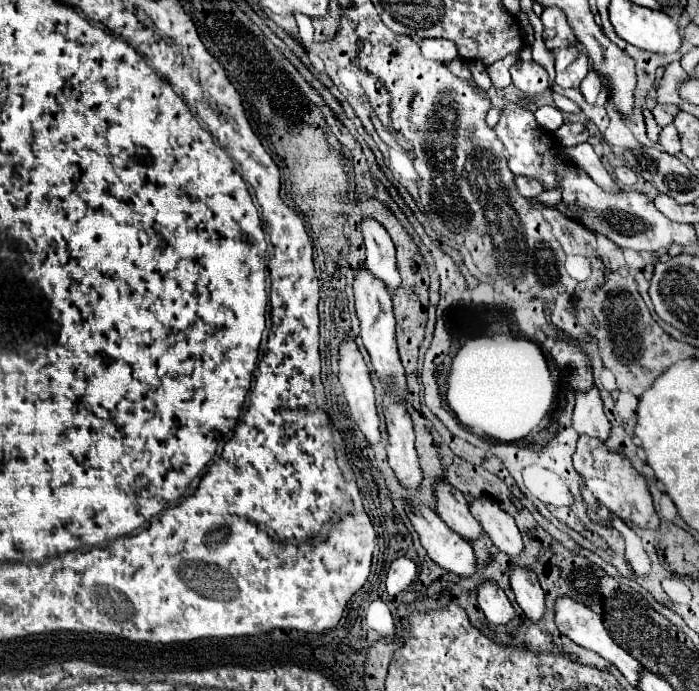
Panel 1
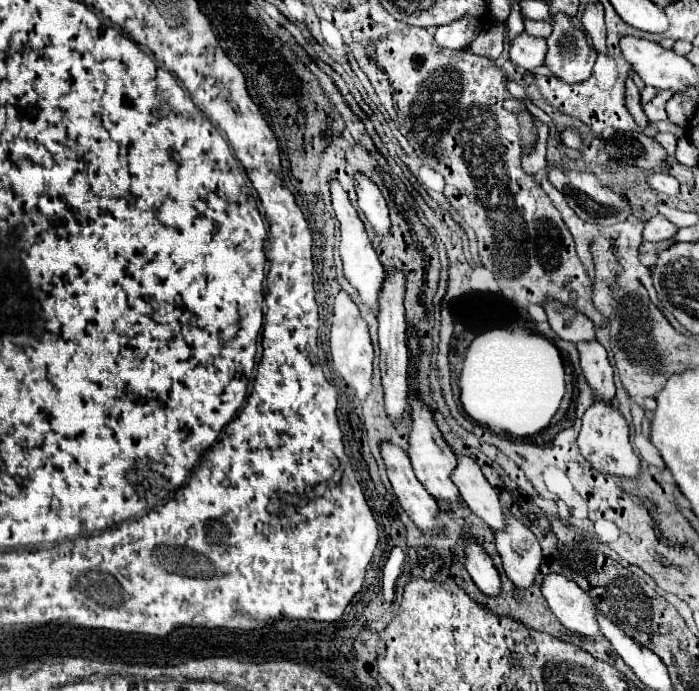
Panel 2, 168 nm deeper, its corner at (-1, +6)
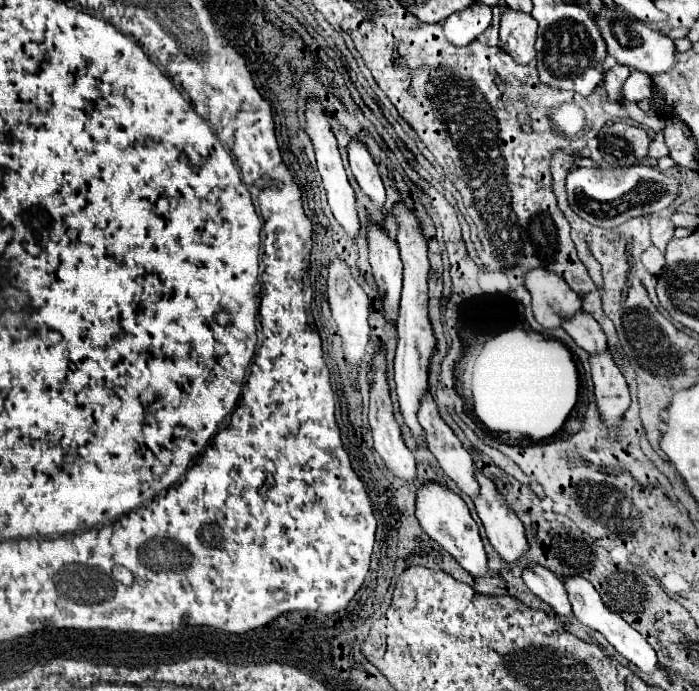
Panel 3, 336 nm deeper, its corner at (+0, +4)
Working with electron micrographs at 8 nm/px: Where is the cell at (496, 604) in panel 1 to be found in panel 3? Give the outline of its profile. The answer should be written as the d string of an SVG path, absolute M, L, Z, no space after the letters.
M425 484L417 492L417 512L415 514L417 514L423 530L439 546L443 546L471 576L483 578L487 574L487 554L485 554L483 542L479 536L477 522L471 518L469 508L457 494L453 494L451 490L447 490L445 486L439 486L439 484Z

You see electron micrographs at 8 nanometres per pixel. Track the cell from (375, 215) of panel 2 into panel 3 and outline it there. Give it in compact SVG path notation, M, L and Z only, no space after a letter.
M353 140L349 144L349 166L351 172L359 184L359 188L371 198L371 202L381 208L381 212L385 212L383 204L385 204L385 188L381 182L381 176L377 172L377 166L367 150L367 146L359 140Z

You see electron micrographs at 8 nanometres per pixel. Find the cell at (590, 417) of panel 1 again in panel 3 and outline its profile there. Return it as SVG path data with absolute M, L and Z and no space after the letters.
M581 312L579 316L567 320L563 324L563 330L587 354L595 354L595 352L605 352L607 350L607 340L605 340L605 334L603 334L601 326L587 312Z

